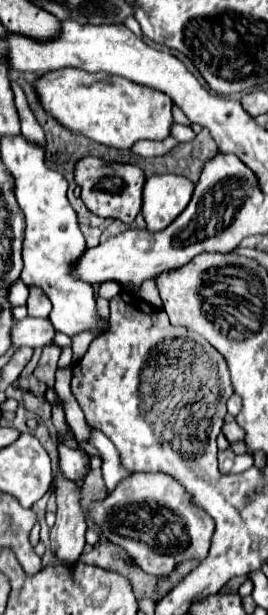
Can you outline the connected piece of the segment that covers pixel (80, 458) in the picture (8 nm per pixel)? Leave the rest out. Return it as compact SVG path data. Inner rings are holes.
M59 445L59 461L61 471L67 479L81 479L91 465L89 453L85 453L81 447L71 449L67 445Z

